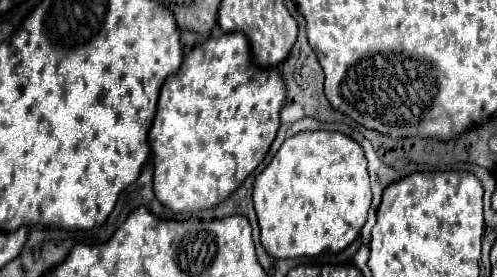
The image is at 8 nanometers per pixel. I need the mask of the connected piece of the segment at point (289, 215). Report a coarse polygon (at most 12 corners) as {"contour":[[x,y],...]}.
{"contour":[[299,132],[253,184],[275,258],[337,254],[371,204],[341,132]]}

